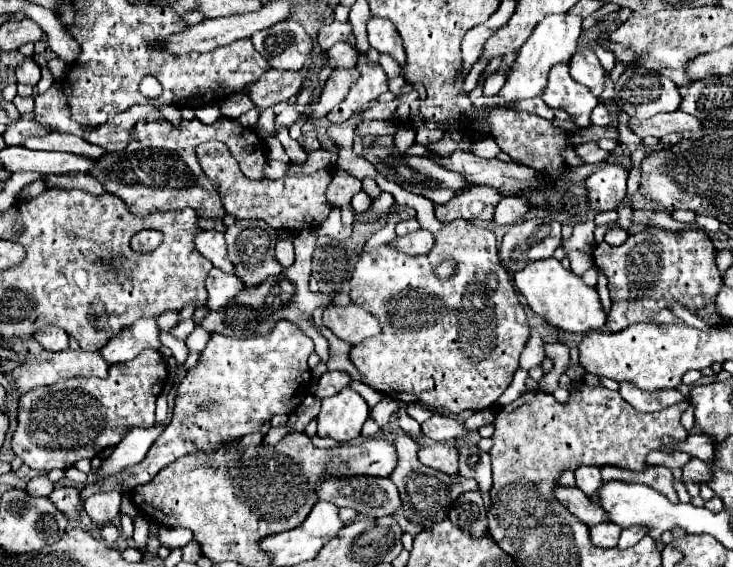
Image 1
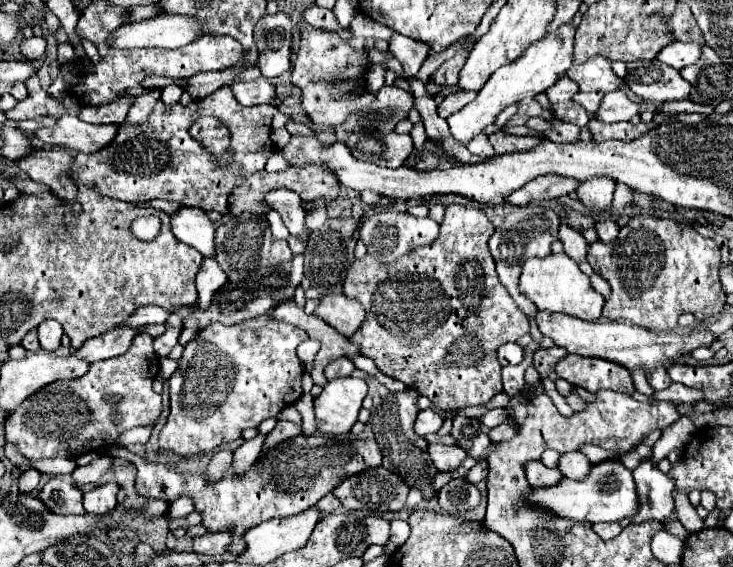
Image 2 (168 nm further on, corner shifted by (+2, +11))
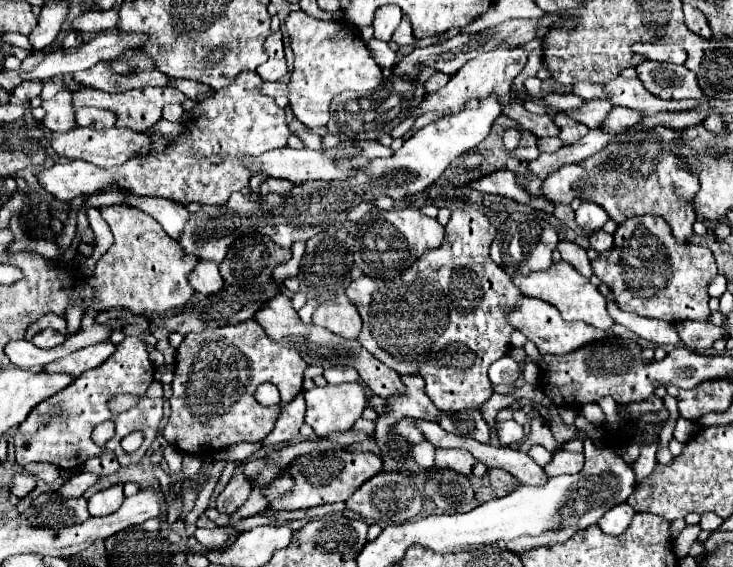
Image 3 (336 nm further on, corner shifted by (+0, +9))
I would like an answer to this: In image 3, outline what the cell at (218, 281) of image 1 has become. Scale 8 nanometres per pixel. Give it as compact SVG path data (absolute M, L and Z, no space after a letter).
M201 260L195 270L189 274L189 282L195 288L195 292L201 292L205 296L215 294L217 290L221 290L225 286L217 264L213 260Z

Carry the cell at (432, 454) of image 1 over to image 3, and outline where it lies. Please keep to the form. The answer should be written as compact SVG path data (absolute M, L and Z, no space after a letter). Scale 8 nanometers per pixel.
M437 448L435 450L435 468L449 468L459 474L471 474L475 462L477 460L467 450L459 450L459 448Z

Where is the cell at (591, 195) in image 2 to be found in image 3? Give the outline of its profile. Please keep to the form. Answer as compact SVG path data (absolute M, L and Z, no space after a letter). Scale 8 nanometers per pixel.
M587 200L587 202L581 202L579 210L575 212L575 220L581 228L587 228L587 230L595 232L595 230L603 228L603 224L609 220L609 216L599 204Z

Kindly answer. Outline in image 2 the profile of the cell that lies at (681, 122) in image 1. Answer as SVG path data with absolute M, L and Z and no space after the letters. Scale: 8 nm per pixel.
M619 90L619 92L609 92L603 96L603 104L599 106L599 112L595 116L607 122L623 122L623 120L631 120L631 116L635 114L641 114L639 104L631 102L627 94Z

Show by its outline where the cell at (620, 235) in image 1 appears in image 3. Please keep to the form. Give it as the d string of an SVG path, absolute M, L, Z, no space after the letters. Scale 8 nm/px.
M597 230L591 234L591 246L597 250L597 252L605 252L613 246L613 234L605 232L605 230Z

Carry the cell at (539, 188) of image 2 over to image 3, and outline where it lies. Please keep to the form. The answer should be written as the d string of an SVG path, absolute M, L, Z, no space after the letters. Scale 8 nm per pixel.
M663 126L641 134L629 134L629 138L611 142L605 150L601 150L601 154L549 174L541 186L541 194L553 204L571 204L573 198L593 200L599 206L605 206L605 212L617 224L641 214L661 216L669 224L677 242L689 242L695 224L691 196L699 190L699 182L695 174L679 168L683 166L683 160L677 160L671 150L675 142L679 142L679 132Z

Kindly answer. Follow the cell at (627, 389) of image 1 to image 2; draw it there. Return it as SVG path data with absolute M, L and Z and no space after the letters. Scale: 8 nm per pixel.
M671 384L667 390L655 392L653 398L675 402L675 404L697 404L703 400L703 392L699 392L695 388L687 388L683 384Z

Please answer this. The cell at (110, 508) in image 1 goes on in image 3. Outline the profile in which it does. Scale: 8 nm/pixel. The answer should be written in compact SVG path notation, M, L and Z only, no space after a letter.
M115 484L107 490L101 490L89 498L89 514L91 516L107 516L119 510L121 502L125 500L123 496L123 484Z

